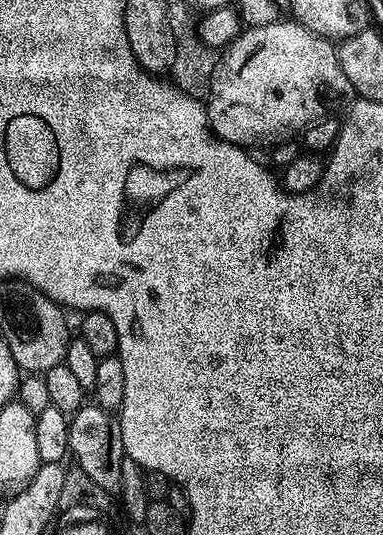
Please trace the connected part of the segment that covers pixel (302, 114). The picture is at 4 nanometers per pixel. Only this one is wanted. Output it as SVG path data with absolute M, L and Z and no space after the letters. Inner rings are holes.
M286 19L267 27L246 28L217 58L207 98L209 127L221 140L242 147L272 147L289 136L300 134L320 117L337 115L354 100L351 79L339 67L337 45L330 38L315 35L298 21Z

